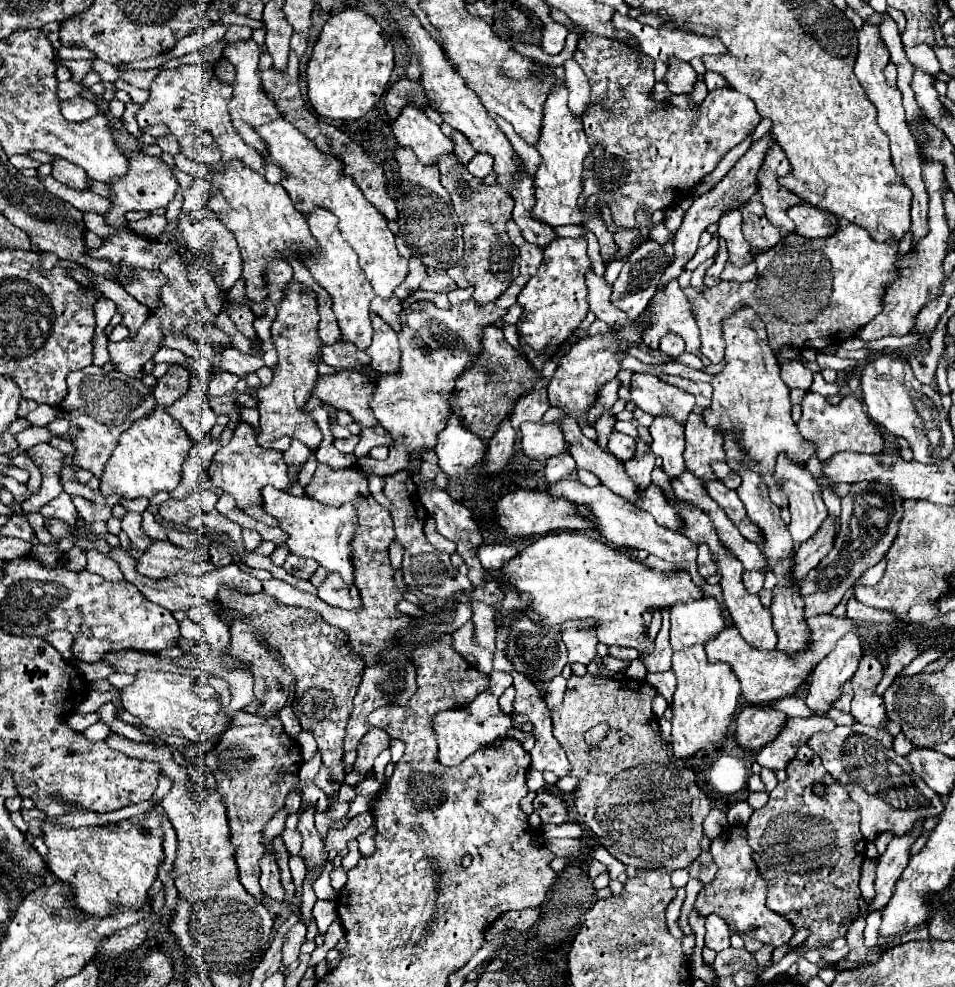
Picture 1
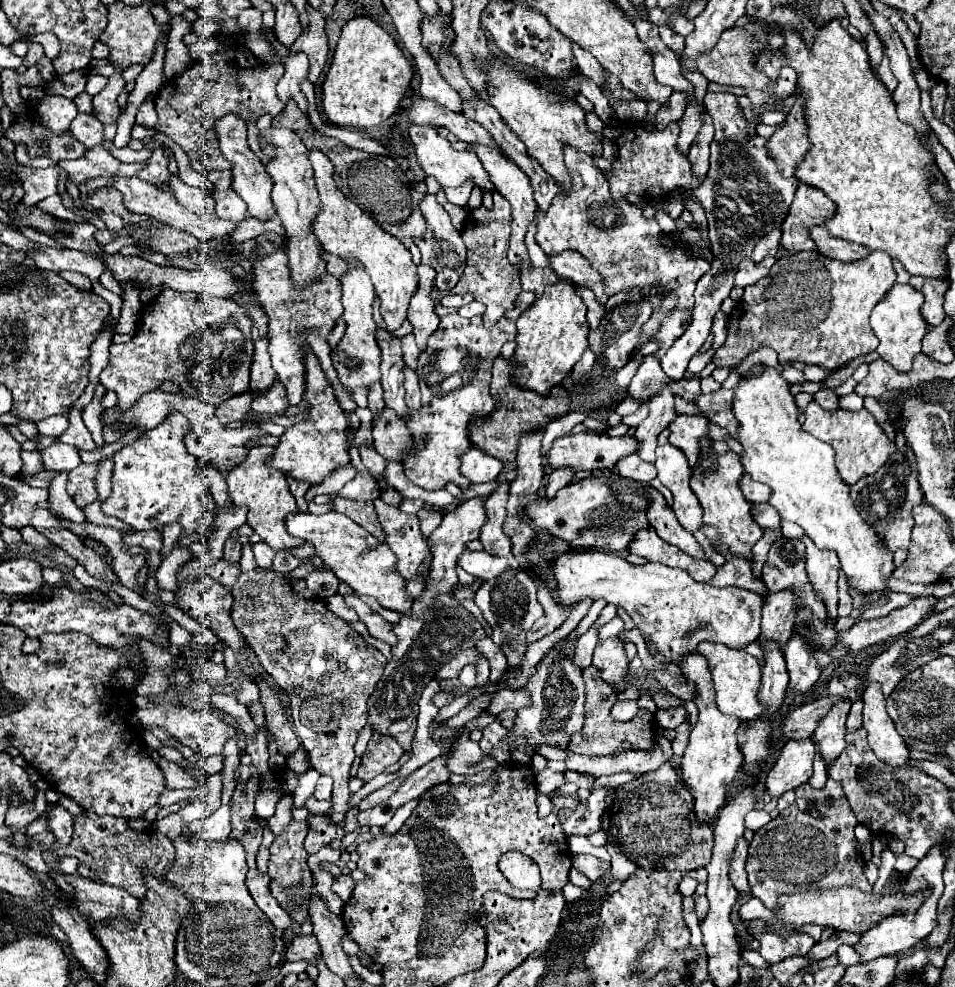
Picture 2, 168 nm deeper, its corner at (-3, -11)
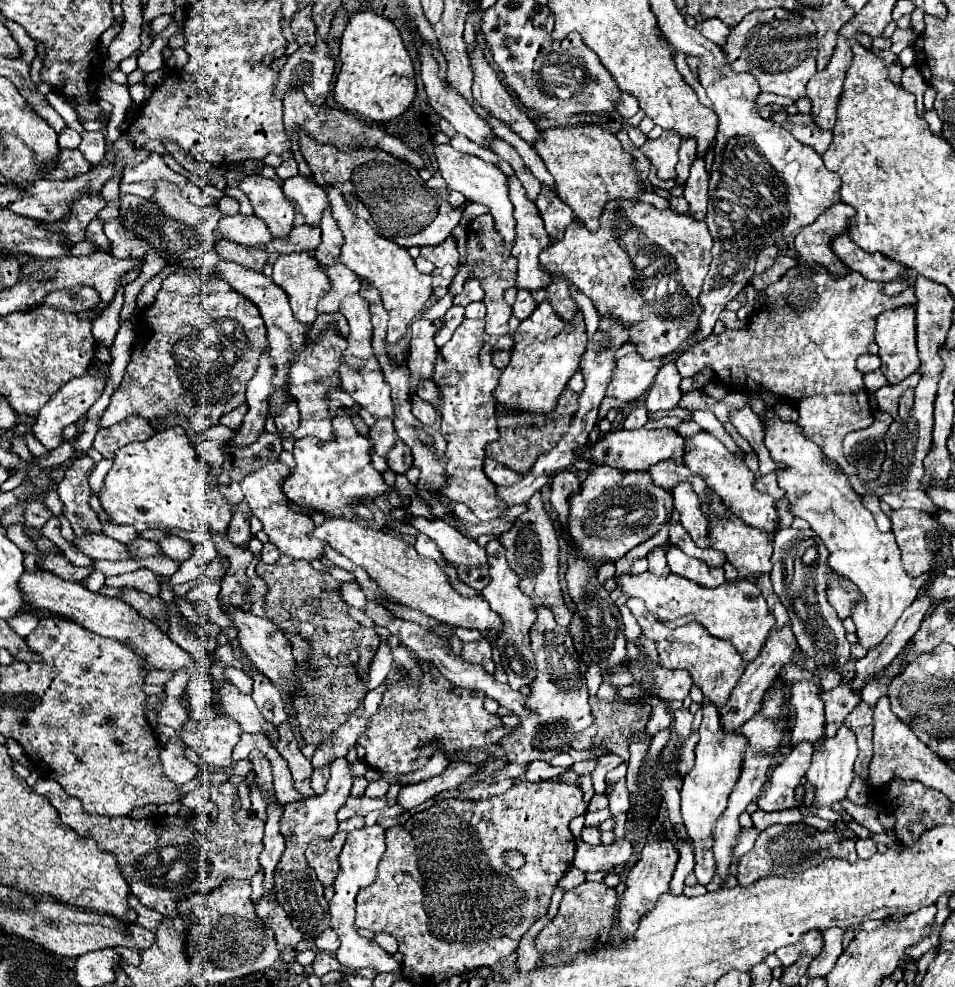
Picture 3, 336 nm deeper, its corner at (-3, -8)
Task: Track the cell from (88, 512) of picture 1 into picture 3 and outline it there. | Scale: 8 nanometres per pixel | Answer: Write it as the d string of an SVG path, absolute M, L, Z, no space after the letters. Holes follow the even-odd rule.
M89 458L77 460L67 472L65 480L59 484L57 494L63 502L63 514L71 522L71 528L77 536L91 532L101 532L103 526L97 518L97 512L89 508Z

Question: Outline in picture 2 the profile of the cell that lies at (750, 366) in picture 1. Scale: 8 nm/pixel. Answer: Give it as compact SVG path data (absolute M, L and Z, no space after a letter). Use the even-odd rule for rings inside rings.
M761 363L761 371L743 375L733 393L731 405L739 421L737 441L743 447L741 463L745 473L749 473L753 481L761 481L773 489L769 503L779 511L781 519L803 527L819 549L831 549L839 555L849 585L853 585L859 595L885 591L885 579L895 569L893 555L883 549L879 535L855 511L849 487L835 469L835 451L831 445L801 429L789 383L775 367Z

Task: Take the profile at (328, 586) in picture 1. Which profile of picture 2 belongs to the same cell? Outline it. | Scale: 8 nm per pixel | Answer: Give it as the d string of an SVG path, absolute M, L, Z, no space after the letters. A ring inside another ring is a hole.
M345 595L343 599L345 599L347 607L355 609L355 613L359 615L359 621L363 621L367 625L367 629L369 629L369 633L373 637L377 637L377 639L381 639L381 641L385 641L389 645L397 643L397 637L393 633L391 623L387 623L381 615L377 615L371 607L367 607L357 595Z

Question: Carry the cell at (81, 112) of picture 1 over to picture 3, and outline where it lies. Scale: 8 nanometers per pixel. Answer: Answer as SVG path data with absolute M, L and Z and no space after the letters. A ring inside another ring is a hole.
M85 132L83 140L79 144L79 150L81 150L81 154L85 156L85 160L91 166L97 166L103 160L103 156L105 156L103 134L101 132Z

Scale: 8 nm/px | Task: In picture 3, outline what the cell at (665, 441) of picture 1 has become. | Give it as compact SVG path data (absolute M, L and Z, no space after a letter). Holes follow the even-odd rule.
M683 482L673 488L673 498L677 512L681 514L683 528L691 534L699 548L709 548L709 520L701 512L697 494L691 490L691 486L687 486L687 482Z

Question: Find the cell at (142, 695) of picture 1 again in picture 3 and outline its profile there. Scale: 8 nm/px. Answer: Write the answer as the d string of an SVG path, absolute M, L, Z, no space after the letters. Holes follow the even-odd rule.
M215 718L211 720L211 724L189 720L181 730L181 740L209 764L231 768L231 752L239 742L239 734L239 724L231 718Z

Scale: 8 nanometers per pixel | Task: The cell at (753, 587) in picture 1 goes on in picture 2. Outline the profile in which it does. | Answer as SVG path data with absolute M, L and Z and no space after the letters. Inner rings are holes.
M595 549L567 551L549 563L555 579L557 605L577 605L583 599L605 599L615 607L627 611L635 627L641 631L645 643L657 649L669 661L693 651L701 641L723 643L733 649L743 649L761 633L763 597L739 587L712 587L697 582L683 569L671 569L659 563L633 565L617 553L603 553Z

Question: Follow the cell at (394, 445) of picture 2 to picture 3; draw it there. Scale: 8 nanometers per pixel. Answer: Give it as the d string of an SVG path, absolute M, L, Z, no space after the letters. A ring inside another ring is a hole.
M399 440L397 446L387 454L387 464L393 472L397 474L405 474L411 466L413 466L413 458L411 458L411 450Z

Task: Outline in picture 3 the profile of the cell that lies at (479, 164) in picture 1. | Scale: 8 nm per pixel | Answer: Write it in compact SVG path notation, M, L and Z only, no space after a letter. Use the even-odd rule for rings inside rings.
M305 132L299 134L303 134L301 148L315 182L319 182L319 186L323 188L333 186L341 190L351 210L369 220L367 224L377 234L389 240L401 240L399 246L405 248L423 248L441 244L459 224L463 208L451 208L447 200L439 198L437 192L429 188L427 182L419 176L419 172L411 168L411 164L397 160L395 156L381 150L357 150L351 152L347 158L337 148L321 146L319 142L313 142L309 136L305 136Z

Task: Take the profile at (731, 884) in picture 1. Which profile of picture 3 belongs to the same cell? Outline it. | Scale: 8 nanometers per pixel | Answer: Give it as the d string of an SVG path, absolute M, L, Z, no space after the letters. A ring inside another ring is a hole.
M813 930L813 932L803 934L803 938L799 938L797 944L780 948L775 954L780 960L783 960L783 966L791 966L801 956L817 958L821 954L821 946L823 946L823 938L821 938L821 934L817 930Z

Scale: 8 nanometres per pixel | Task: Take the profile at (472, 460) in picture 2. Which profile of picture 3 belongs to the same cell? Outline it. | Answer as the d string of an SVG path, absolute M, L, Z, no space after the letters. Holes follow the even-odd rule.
M491 458L485 460L485 474L487 474L487 476L491 478L491 482L497 484L497 486L511 486L511 484L519 482L519 478L521 478L517 472L509 470L507 466L503 466L503 464L499 464L499 462L491 460Z

